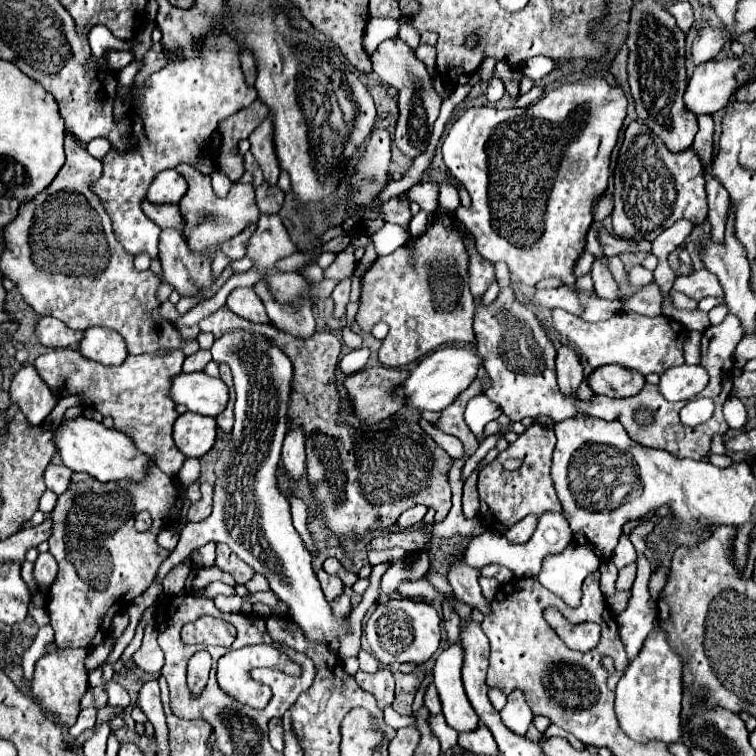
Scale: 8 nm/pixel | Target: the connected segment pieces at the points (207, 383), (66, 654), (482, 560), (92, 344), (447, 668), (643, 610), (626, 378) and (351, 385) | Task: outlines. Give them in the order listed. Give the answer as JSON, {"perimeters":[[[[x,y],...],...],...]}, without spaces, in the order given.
{"perimeters":[[[[182,373],[172,381],[172,399],[198,415],[216,417],[226,409],[228,387],[206,373]]],[[[58,649],[56,653],[50,653],[36,663],[34,679],[30,685],[32,693],[36,695],[42,707],[50,709],[52,713],[58,713],[64,725],[76,723],[76,717],[80,713],[80,697],[88,689],[88,675],[84,669],[86,655],[88,655],[86,649]]],[[[544,513],[544,515],[538,517],[536,531],[534,531],[534,535],[532,535],[532,539],[528,543],[524,543],[524,545],[510,545],[504,535],[494,533],[494,531],[486,531],[486,533],[474,537],[468,543],[468,547],[464,551],[464,559],[472,567],[484,567],[488,563],[500,563],[500,565],[508,567],[516,577],[536,577],[536,573],[540,571],[542,559],[548,553],[562,551],[570,543],[572,543],[572,531],[570,531],[570,525],[566,523],[564,515],[562,513]]],[[[90,327],[84,331],[84,339],[80,341],[80,353],[86,359],[100,361],[102,365],[120,365],[128,355],[124,339],[112,329]]],[[[460,643],[450,645],[444,653],[440,653],[434,665],[434,685],[440,693],[442,715],[446,723],[458,733],[468,733],[478,727],[478,719],[462,687],[462,659],[464,651]]],[[[638,555],[638,575],[632,585],[632,597],[628,601],[628,609],[618,615],[620,625],[620,637],[626,647],[628,661],[632,661],[646,639],[646,635],[656,627],[658,623],[658,611],[650,603],[648,593],[648,579],[652,575],[652,567],[646,555]]],[[[602,365],[588,377],[588,381],[596,395],[606,397],[632,397],[646,383],[642,373],[622,365]]],[[[364,367],[344,381],[354,415],[366,423],[378,423],[394,415],[402,401],[392,397],[392,387],[398,387],[408,377],[406,369]]]]}

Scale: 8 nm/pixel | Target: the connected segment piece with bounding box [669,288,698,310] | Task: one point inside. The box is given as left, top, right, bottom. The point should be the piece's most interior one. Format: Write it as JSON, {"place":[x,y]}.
{"place":[680,301]}

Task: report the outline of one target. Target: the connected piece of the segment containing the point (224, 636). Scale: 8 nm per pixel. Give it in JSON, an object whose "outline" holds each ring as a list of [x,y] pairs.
{"outline":[[[200,617],[198,621],[184,625],[182,629],[182,643],[186,645],[204,643],[204,645],[230,647],[234,639],[236,639],[236,629],[224,619],[214,619],[214,617]]]}

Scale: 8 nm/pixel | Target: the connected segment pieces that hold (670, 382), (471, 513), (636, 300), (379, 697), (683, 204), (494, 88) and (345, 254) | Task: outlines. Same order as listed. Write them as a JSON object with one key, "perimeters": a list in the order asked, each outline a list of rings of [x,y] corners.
{"perimeters":[[[[678,365],[660,375],[660,393],[666,401],[690,401],[708,383],[708,373],[702,365]]],[[[478,469],[472,471],[472,475],[466,479],[464,483],[464,497],[462,497],[462,505],[464,505],[464,515],[468,519],[478,517],[478,491],[476,491],[476,479],[478,479]]],[[[650,283],[638,289],[632,297],[622,303],[622,309],[642,315],[660,315],[662,313],[662,291],[656,283]]],[[[380,667],[376,673],[358,671],[354,675],[354,679],[364,691],[368,691],[376,697],[376,703],[382,711],[388,705],[392,705],[392,701],[394,701],[394,677],[392,677],[390,667]]],[[[632,121],[614,169],[614,213],[612,231],[620,239],[654,241],[678,219],[690,219],[700,225],[708,215],[704,167],[692,149],[672,153],[658,135],[642,121]]],[[[492,78],[489,81],[486,92],[486,97],[488,101],[496,103],[496,101],[499,101],[504,96],[504,94],[505,94],[505,88],[502,81],[500,81],[497,78]]],[[[348,245],[342,253],[338,253],[336,261],[324,271],[324,275],[328,279],[338,279],[338,281],[342,281],[344,277],[350,277],[352,271],[354,271],[354,263],[356,263],[354,251],[356,251],[356,247],[354,245]]]]}

